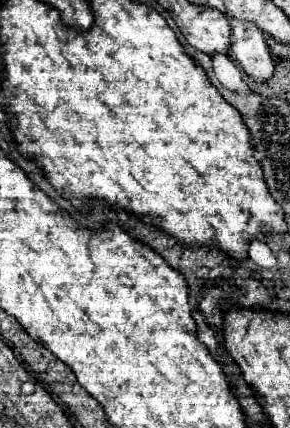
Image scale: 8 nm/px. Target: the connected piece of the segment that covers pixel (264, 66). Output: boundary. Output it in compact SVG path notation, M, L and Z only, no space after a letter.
M228 20L230 28L232 28L232 40L230 40L230 56L242 66L242 70L254 78L254 80L268 80L274 74L274 60L270 56L270 50L266 46L266 36L260 32L260 28L256 28L254 24L244 24L242 20Z

